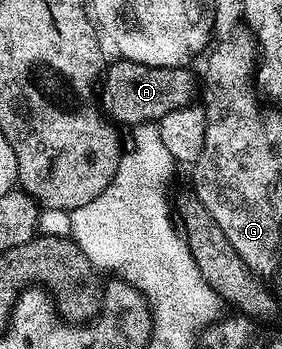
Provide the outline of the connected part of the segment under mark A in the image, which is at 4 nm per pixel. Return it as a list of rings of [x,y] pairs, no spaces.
[[[116,58],[102,73],[98,84],[98,104],[103,115],[113,125],[146,124],[159,122],[170,110],[187,108],[193,103],[192,95],[197,95],[198,80],[188,73],[187,67],[167,68],[166,66],[146,66],[142,62]]]

